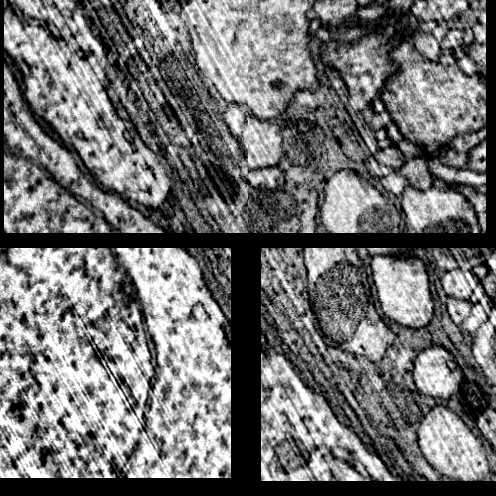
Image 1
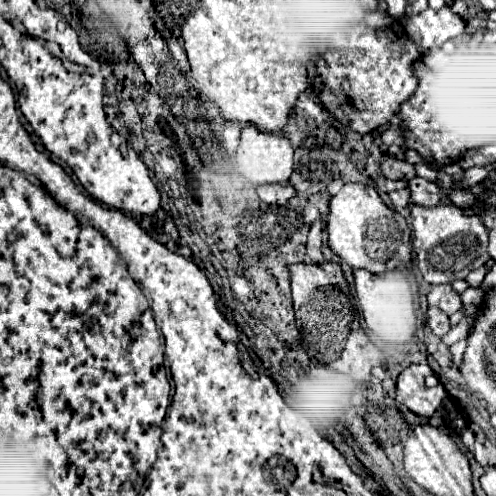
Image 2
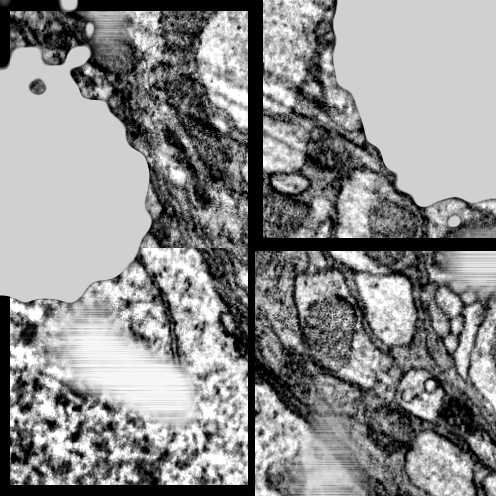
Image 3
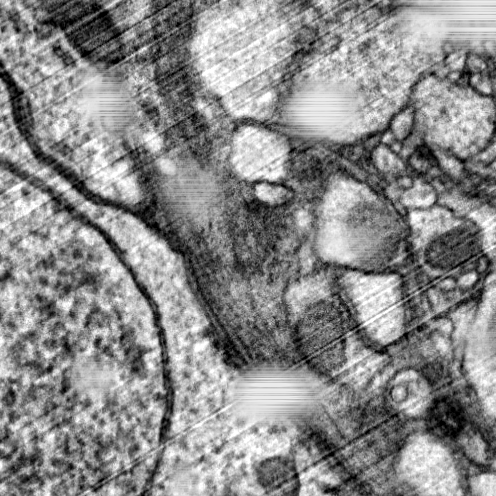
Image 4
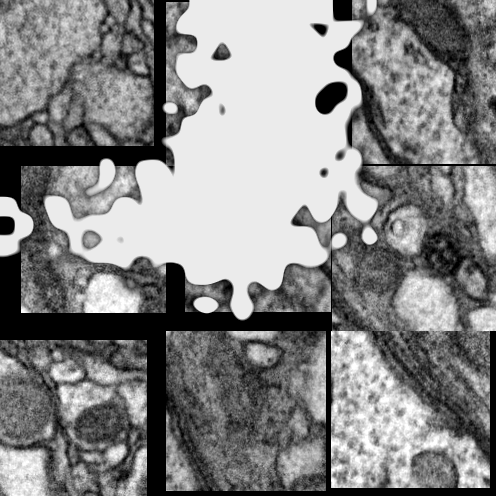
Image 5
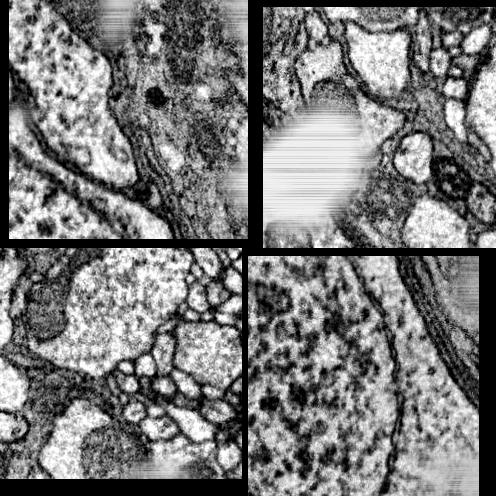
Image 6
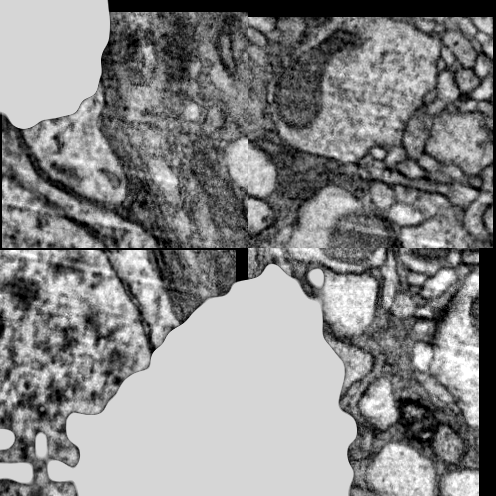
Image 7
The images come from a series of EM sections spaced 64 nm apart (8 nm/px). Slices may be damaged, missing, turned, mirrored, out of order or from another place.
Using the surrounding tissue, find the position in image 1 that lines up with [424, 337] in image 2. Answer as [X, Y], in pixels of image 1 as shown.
[437, 322]

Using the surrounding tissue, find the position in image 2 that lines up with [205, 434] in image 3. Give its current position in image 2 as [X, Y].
[195, 445]

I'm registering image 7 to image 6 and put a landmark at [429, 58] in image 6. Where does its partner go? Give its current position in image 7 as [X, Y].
[398, 300]

